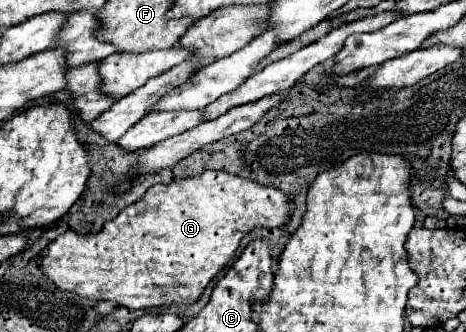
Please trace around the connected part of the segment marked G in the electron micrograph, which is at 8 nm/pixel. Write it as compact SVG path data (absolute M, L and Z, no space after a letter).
M204 171L202 175L198 177L190 177L190 179L180 179L180 181L172 181L168 185L152 185L142 199L138 199L134 205L128 205L124 211L120 211L120 215L112 221L106 221L106 225L102 227L100 233L96 235L78 235L74 233L72 229L66 231L64 235L60 235L56 241L52 241L48 245L48 253L38 257L40 265L42 265L42 271L44 275L54 281L56 287L64 289L64 291L72 291L76 295L82 295L82 297L88 297L88 299L96 299L96 301L102 301L102 299L110 299L110 301L116 301L118 305L122 307L128 307L128 309L144 309L144 307L160 307L160 305L192 305L200 299L202 291L206 289L206 285L210 283L210 279L214 279L226 265L228 261L234 257L240 241L244 235L248 235L252 229L256 227L266 227L266 229L274 229L274 227L284 227L288 225L290 217L294 213L294 203L292 203L292 197L282 193L280 189L274 189L270 185L258 185L250 179L242 179L242 177L236 177L236 175L228 175L224 171Z

